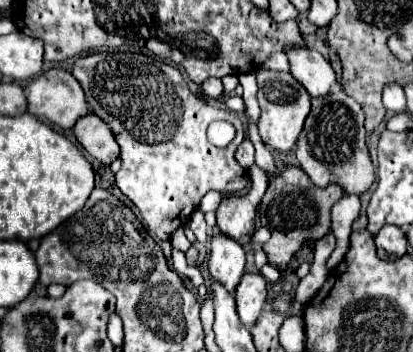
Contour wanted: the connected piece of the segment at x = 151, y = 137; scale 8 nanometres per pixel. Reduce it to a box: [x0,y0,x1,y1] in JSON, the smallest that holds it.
[73,51,249,241]

